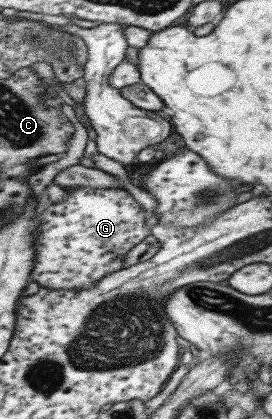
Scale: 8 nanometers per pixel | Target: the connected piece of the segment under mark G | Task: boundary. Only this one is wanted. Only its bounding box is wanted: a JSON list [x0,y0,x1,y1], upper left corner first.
[29,187,150,290]

